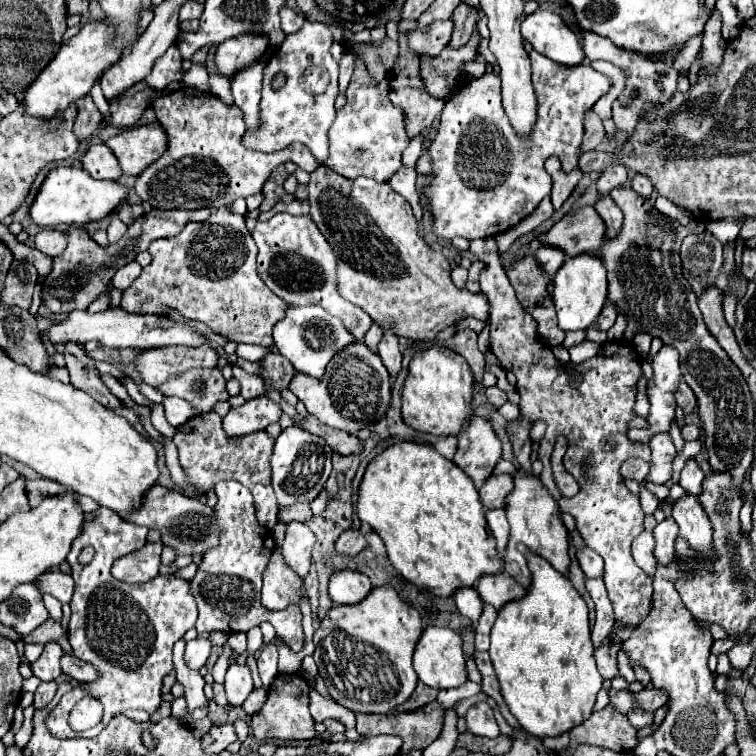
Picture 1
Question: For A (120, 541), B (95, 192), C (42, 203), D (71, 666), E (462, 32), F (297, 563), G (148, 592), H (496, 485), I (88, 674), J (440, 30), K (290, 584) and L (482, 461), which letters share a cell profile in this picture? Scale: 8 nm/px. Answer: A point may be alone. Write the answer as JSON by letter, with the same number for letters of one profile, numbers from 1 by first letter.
{"A":1,"B":2,"C":2,"D":3,"E":4,"F":5,"G":1,"H":6,"I":3,"J":7,"K":8,"L":9}

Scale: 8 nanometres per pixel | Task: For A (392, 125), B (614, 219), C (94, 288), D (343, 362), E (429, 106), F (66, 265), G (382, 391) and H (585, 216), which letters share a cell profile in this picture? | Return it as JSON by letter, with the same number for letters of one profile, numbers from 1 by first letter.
{"A":1,"B":2,"C":3,"D":4,"E":5,"F":3,"G":4,"H":6}

